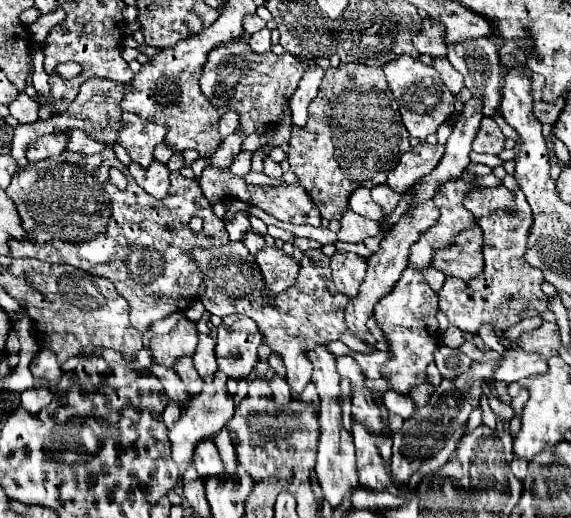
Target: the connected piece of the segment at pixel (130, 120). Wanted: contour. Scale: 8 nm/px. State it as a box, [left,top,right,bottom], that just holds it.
[116,113,164,169]

